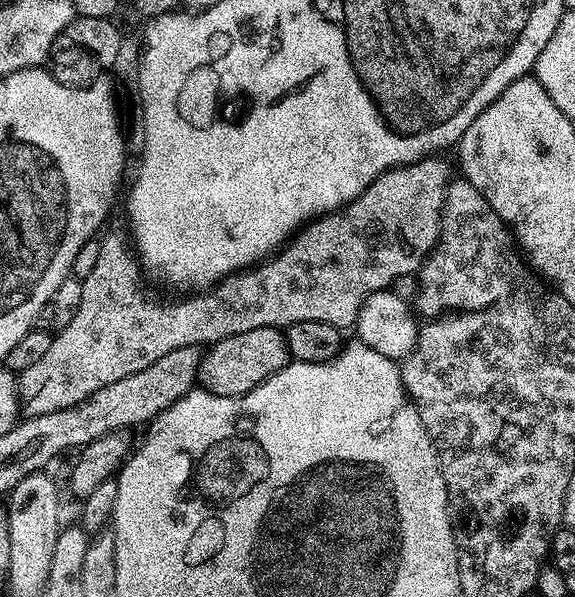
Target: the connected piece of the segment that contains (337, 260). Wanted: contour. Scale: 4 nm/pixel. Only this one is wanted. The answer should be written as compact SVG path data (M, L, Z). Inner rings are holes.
M435 156L424 158L428 165L423 161L416 161L412 165L400 165L396 169L387 169L383 173L384 181L374 179L374 183L370 183L372 193L366 191L368 197L362 194L364 201L360 201L360 205L356 205L353 201L344 207L348 211L345 213L342 209L328 214L332 221L328 221L324 216L316 218L320 225L313 220L309 221L307 225L303 226L291 238L292 253L288 253L285 248L281 248L271 259L276 262L274 265L270 259L265 260L264 264L268 269L264 268L262 263L255 267L259 269L260 273L254 269L249 268L252 277L247 277L244 271L237 272L240 281L234 281L229 276L223 278L219 283L224 286L224 289L216 285L213 288L216 297L210 296L208 293L208 301L200 301L196 295L189 296L192 305L185 305L183 300L177 300L176 303L180 309L174 308L172 303L168 303L164 308L164 313L160 313L160 308L148 309L148 305L144 305L144 299L140 301L140 297L136 297L136 289L132 289L132 267L128 265L128 261L100 261L100 265L94 267L94 271L90 271L90 275L82 278L80 286L82 287L82 303L78 303L78 311L74 311L74 319L70 319L70 323L66 323L66 327L59 330L53 336L49 349L43 353L42 356L31 366L26 367L18 375L18 405L22 410L24 417L37 417L38 415L50 415L50 411L62 411L66 407L74 407L78 403L82 403L82 399L86 399L90 395L94 395L94 391L98 391L102 387L110 387L110 383L118 383L118 379L126 379L126 375L134 375L134 371L142 371L142 367L150 367L150 363L155 363L157 359L162 359L162 355L166 355L166 351L178 351L178 347L190 347L191 345L199 345L201 347L211 347L217 341L226 339L230 335L242 335L242 331L254 331L254 327L274 327L275 329L283 330L294 323L302 323L303 321L321 321L322 323L330 323L336 321L335 329L341 331L351 330L356 324L356 315L362 303L372 293L378 292L380 289L389 288L391 282L398 277L398 275L406 275L407 273L415 274L420 266L424 264L424 258L431 252L433 246L436 245L436 239L440 235L440 210L444 206L444 191L447 188L450 180L448 174L448 165L444 161L439 161Z

